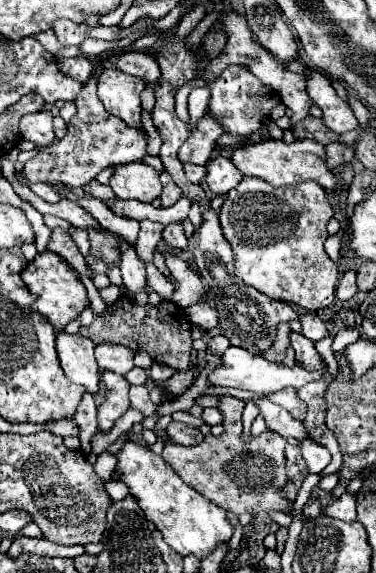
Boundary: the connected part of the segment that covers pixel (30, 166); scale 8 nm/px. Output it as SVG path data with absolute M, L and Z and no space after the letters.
M93 76L77 96L77 114L67 124L67 134L57 144L49 144L39 150L35 158L23 164L23 170L17 174L17 180L25 186L35 182L45 184L67 184L67 186L85 186L101 170L113 168L119 164L137 162L147 150L147 136L143 130L129 128L123 120L107 114L101 100L97 98L97 78Z

